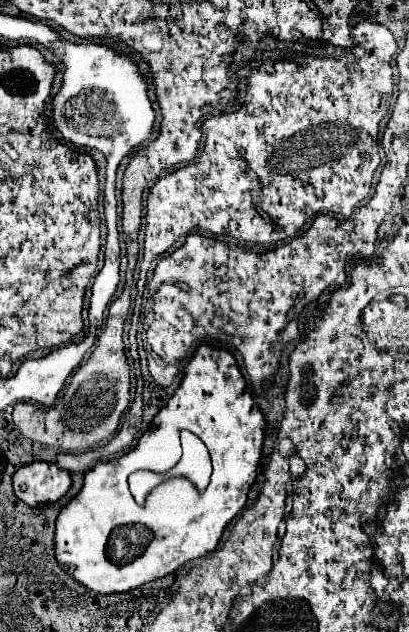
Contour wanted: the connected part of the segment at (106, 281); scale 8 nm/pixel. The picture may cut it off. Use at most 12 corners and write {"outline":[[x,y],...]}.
{"outline":[[64,44],[58,134],[106,160],[108,240],[88,334],[58,348],[80,364],[120,280],[114,176],[154,110],[138,66],[102,44]]}

